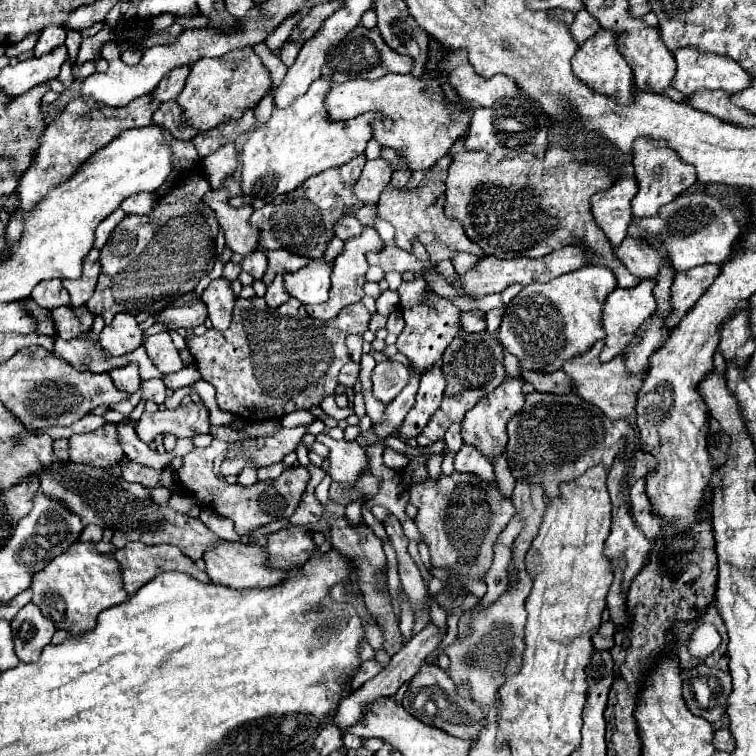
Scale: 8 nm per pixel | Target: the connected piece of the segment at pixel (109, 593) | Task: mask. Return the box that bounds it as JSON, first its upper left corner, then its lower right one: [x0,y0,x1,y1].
[32,541,130,633]

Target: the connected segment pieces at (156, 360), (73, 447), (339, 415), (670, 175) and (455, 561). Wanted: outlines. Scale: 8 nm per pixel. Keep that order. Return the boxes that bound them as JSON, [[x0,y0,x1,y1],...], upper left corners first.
[[144,331,184,373],[68,425,122,467],[320,395,354,421],[632,141,694,219],[410,471,516,613]]

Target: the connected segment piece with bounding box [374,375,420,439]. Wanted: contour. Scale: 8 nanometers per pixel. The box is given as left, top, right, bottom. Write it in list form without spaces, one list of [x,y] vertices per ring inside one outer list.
[[[410,375],[410,381],[408,385],[398,393],[398,397],[394,401],[390,401],[386,405],[386,411],[384,411],[384,423],[382,425],[374,425],[374,431],[380,439],[388,437],[394,433],[394,429],[404,421],[408,409],[414,405],[414,395],[418,391],[418,381],[420,377],[418,375]]]

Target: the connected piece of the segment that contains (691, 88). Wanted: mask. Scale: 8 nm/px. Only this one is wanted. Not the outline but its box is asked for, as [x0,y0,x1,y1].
[672,49,752,97]

